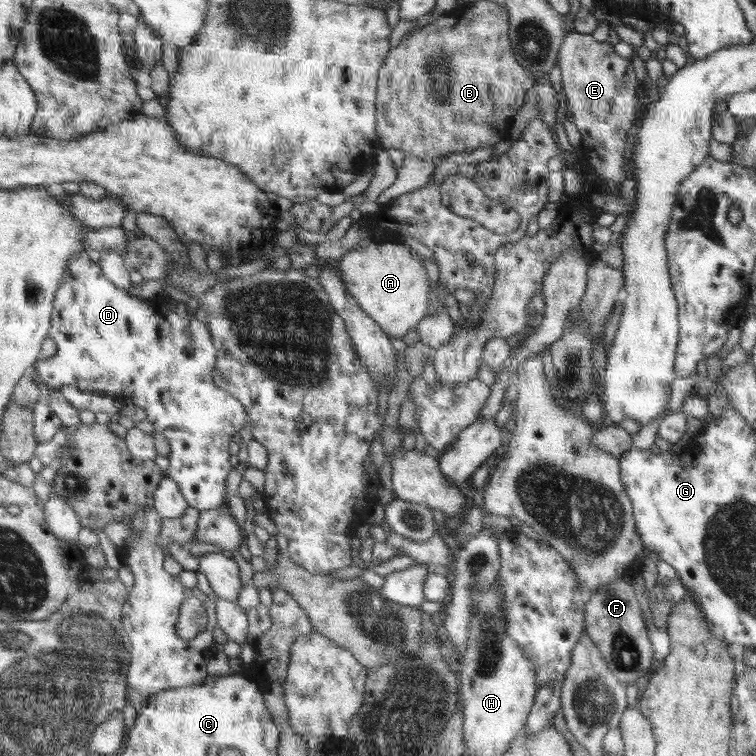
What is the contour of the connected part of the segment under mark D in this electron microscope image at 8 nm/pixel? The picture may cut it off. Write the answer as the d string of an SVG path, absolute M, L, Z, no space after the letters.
M85 250L80 251L80 253L70 257L70 263L68 263L68 268L66 268L66 275L64 275L64 281L62 281L62 288L58 289L58 295L56 295L56 301L54 301L54 324L50 337L55 340L59 350L56 355L48 358L42 357L42 360L37 363L38 375L48 388L62 389L65 386L77 386L85 391L112 395L123 403L130 402L146 410L147 418L145 420L152 423L154 429L168 440L172 449L172 452L167 457L170 464L167 468L166 476L179 484L182 496L188 501L189 506L197 508L199 511L210 511L216 510L220 506L226 506L230 502L230 490L226 490L226 482L228 483L228 474L234 470L234 464L230 464L230 460L234 460L234 454L230 454L229 447L234 440L238 440L238 436L242 436L242 432L246 432L246 429L251 427L251 421L241 401L229 392L226 392L225 389L218 388L218 385L214 384L214 368L217 367L218 362L217 345L214 345L214 338L210 336L208 324L202 323L202 320L198 320L195 314L186 310L186 301L184 304L180 304L180 301L174 302L174 310L172 312L166 312L166 314L158 312L158 308L154 308L154 304L151 304L149 299L133 297L129 292L122 291L117 285L110 282L110 279L104 278L104 274L100 270L100 264L92 262Z

